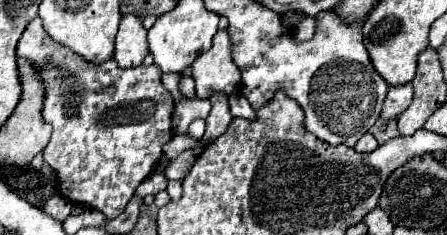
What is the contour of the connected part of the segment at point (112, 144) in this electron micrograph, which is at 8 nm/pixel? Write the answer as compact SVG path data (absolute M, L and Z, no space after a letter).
M34 17L28 23L22 39L18 41L16 53L18 57L30 59L46 83L46 103L42 117L54 127L54 133L42 155L44 161L56 171L60 193L70 203L78 203L104 213L106 219L118 217L132 199L136 187L152 173L156 161L162 157L162 145L172 137L170 115L174 99L160 81L160 69L156 65L120 69L114 59L102 65L92 65L72 49L56 43L42 29L40 17Z

